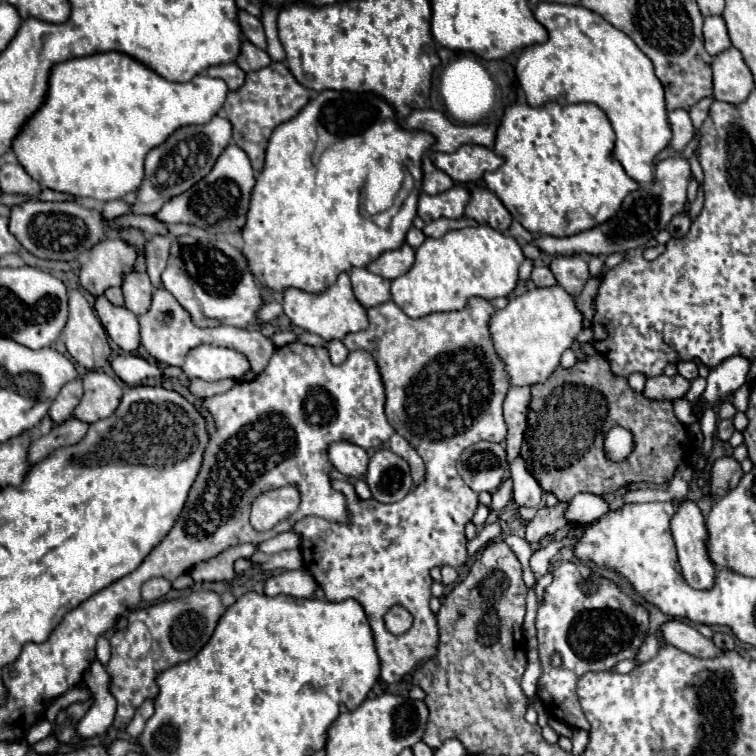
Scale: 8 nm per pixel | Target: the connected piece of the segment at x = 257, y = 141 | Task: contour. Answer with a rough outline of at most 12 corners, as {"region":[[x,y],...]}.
{"region":[[284,62],[248,72],[224,112],[256,172],[272,130],[310,90]]}

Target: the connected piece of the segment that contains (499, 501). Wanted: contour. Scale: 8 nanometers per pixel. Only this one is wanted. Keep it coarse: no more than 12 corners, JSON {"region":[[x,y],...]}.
{"region":[[512,480],[492,494],[490,510],[502,510],[512,498]]}

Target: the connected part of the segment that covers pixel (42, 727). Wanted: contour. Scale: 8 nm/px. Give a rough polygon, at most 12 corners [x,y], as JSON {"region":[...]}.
{"region":[[48,720],[34,724],[24,740],[32,746],[52,734]]}

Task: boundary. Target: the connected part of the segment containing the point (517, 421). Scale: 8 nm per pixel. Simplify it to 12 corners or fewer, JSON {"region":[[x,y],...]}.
{"region":[[510,388],[504,400],[506,460],[524,440],[528,388]]}

